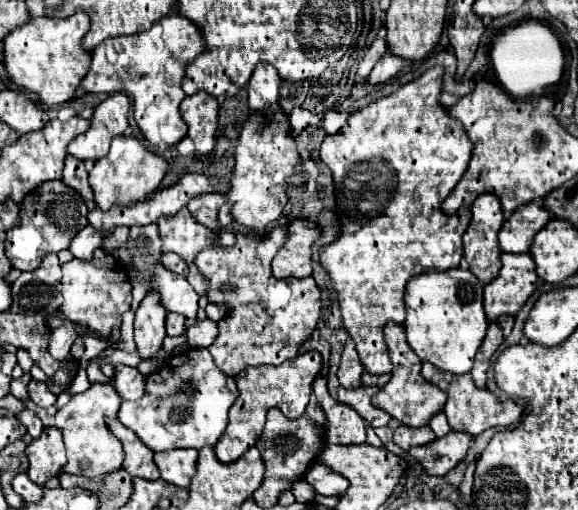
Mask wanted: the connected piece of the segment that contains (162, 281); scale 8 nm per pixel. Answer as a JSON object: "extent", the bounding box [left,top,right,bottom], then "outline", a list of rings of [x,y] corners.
{"extent":[126,224,198,318],"outline":[[[148,224],[144,228],[130,228],[128,238],[126,238],[126,248],[132,256],[130,260],[130,284],[132,284],[132,310],[136,310],[136,306],[140,304],[140,300],[152,290],[160,294],[160,304],[168,310],[168,312],[178,312],[186,318],[196,318],[196,310],[198,310],[198,294],[194,292],[194,288],[190,286],[190,282],[184,276],[178,276],[174,272],[170,272],[168,268],[162,266],[160,256],[162,256],[162,240],[160,240],[160,232],[158,232],[158,224]]]}

